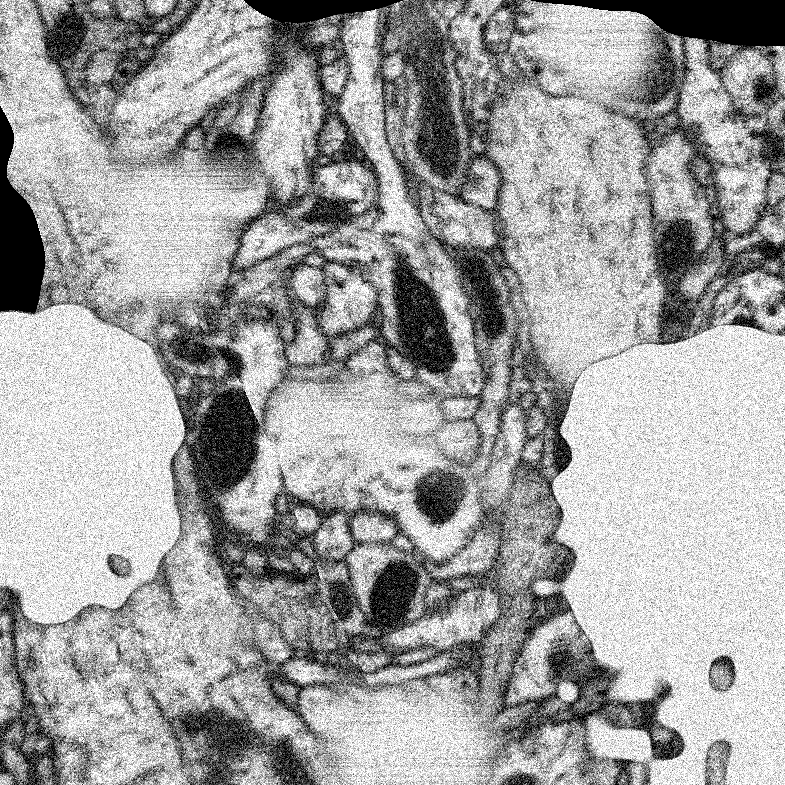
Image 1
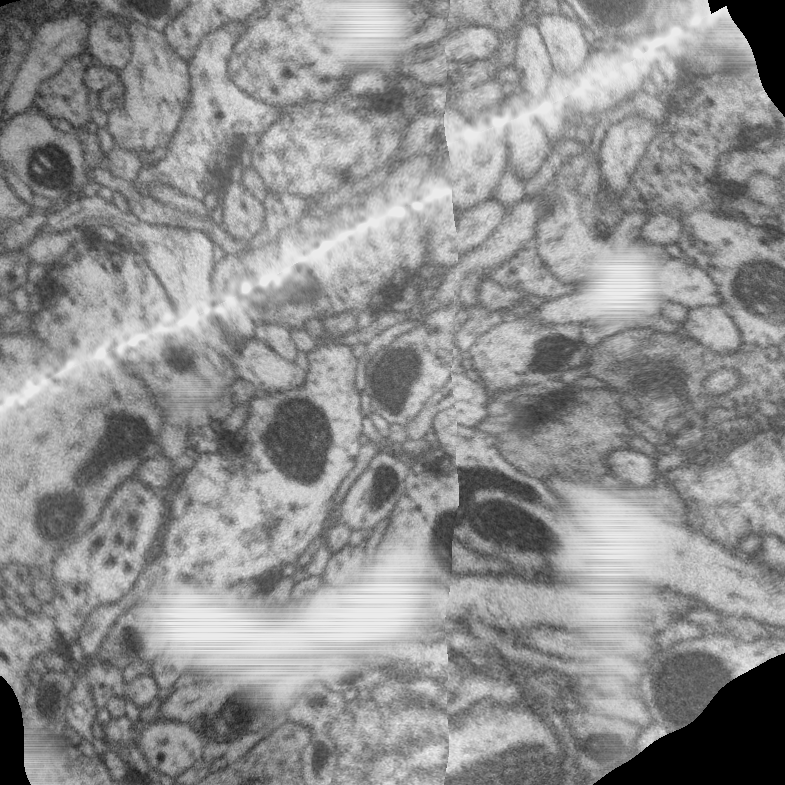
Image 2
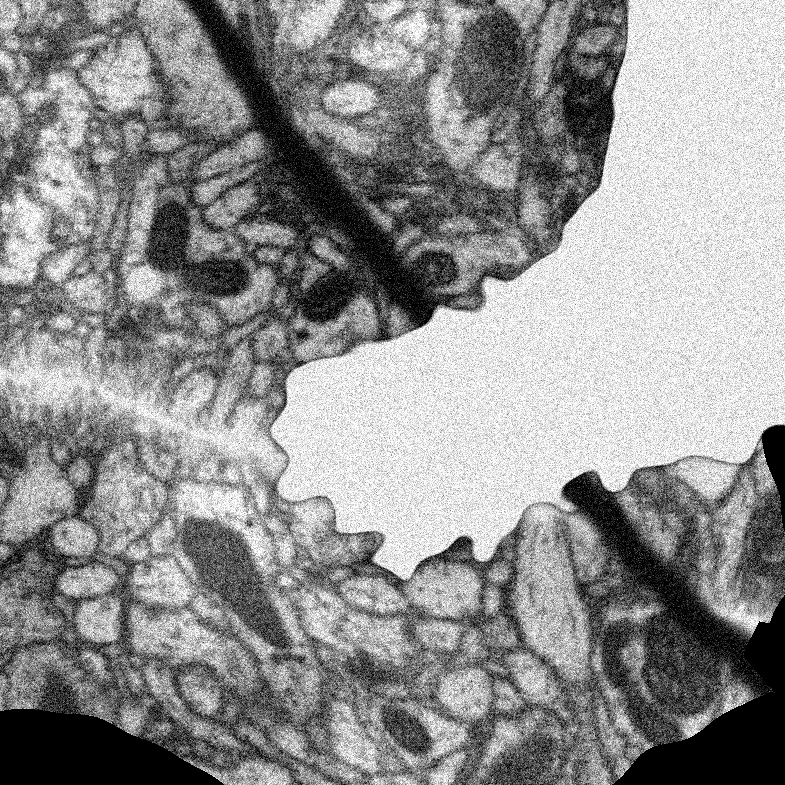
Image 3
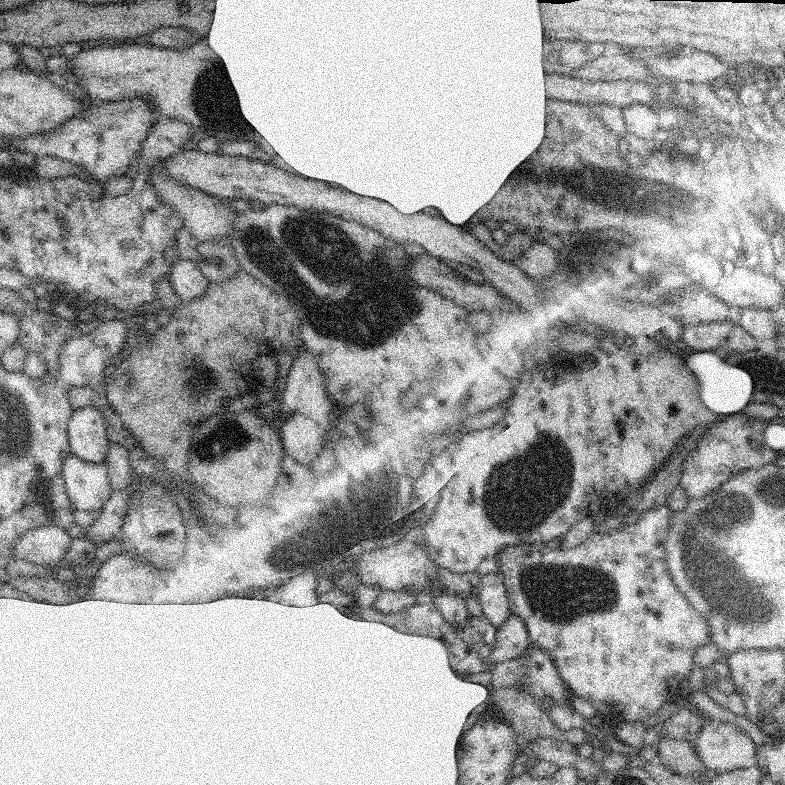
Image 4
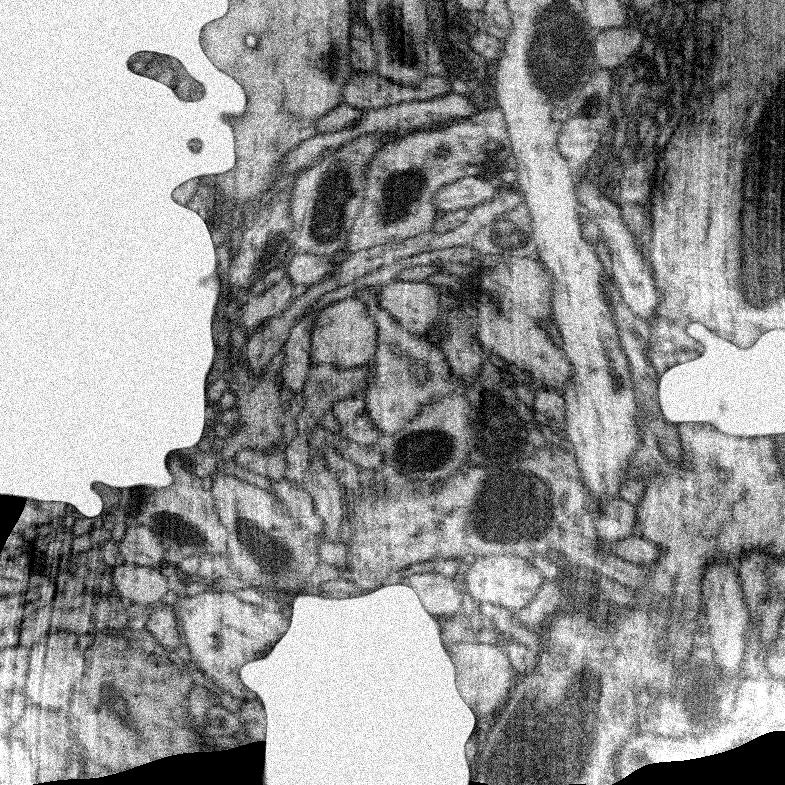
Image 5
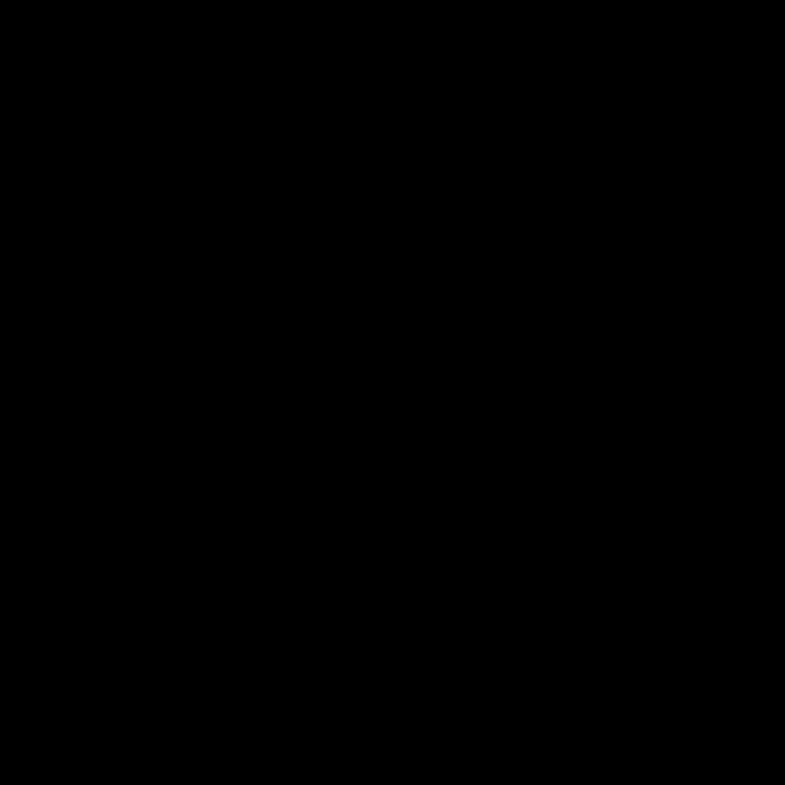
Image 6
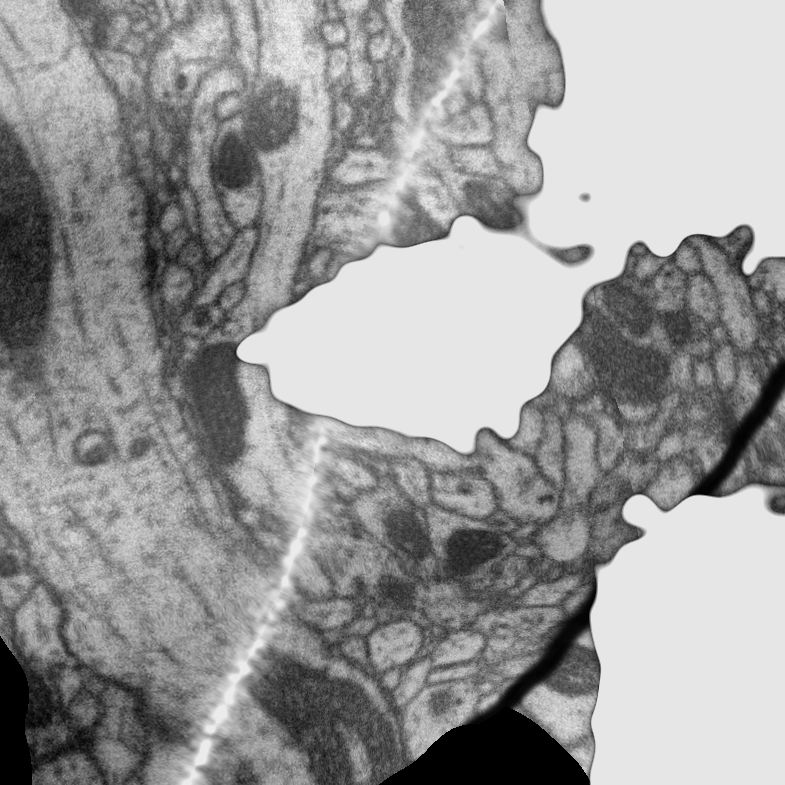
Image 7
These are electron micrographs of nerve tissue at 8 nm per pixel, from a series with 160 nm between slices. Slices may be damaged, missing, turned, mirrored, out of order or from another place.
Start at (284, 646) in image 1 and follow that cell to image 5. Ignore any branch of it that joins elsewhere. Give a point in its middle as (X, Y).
(616, 522)

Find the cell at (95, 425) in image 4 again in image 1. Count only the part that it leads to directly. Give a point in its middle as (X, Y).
(326, 712)

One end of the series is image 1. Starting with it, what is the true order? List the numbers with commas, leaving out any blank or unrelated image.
1, 7, 5, 3, 2, 4

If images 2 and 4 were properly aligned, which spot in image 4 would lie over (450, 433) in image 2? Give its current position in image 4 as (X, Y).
(320, 427)

